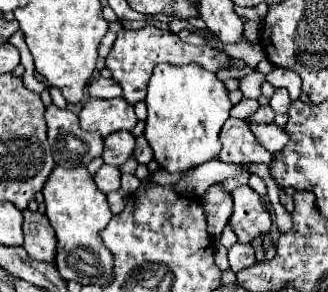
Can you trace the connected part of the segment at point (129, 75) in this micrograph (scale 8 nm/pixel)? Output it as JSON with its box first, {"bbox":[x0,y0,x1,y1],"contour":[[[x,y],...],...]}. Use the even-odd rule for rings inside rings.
{"bbox":[106,25,230,105],"contour":[[[150,25],[144,29],[138,29],[138,31],[120,31],[112,45],[112,51],[106,57],[106,67],[112,71],[112,79],[116,79],[122,85],[124,99],[130,105],[134,105],[146,97],[146,85],[152,75],[152,69],[158,63],[166,63],[166,61],[174,63],[174,65],[198,63],[198,65],[204,65],[208,71],[218,71],[218,69],[230,67],[226,53],[222,53],[210,45],[202,45],[202,47],[188,45],[178,35],[166,33],[166,31],[150,27]]]}

